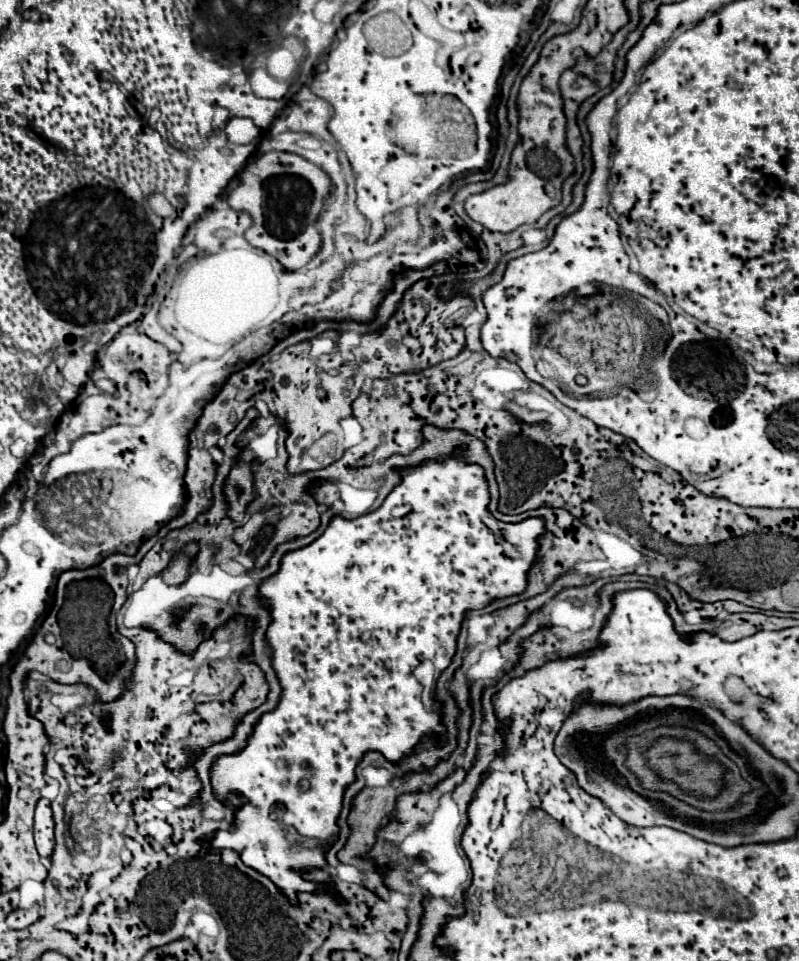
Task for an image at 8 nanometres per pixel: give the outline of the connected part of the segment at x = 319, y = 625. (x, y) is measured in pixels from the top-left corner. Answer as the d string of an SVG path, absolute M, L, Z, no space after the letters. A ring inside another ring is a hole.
M462 456L424 460L418 466L396 468L396 472L400 474L400 484L394 486L380 508L358 516L358 520L334 516L320 538L304 548L286 552L278 572L260 582L260 602L270 610L272 618L266 630L266 642L272 652L272 668L282 686L282 696L272 712L258 718L242 750L222 754L210 766L214 796L224 806L232 806L234 800L236 810L232 828L216 830L212 838L200 840L202 846L238 852L244 864L268 876L292 904L296 904L300 892L318 890L334 896L338 904L346 904L346 900L332 884L308 882L302 876L302 872L326 868L328 862L322 858L322 852L288 852L276 818L294 826L300 836L324 840L328 834L340 830L338 816L342 798L346 788L356 782L356 766L366 752L376 750L388 762L396 764L410 756L426 736L438 736L438 746L446 742L442 718L430 714L438 710L433 699L437 680L434 668L442 674L452 664L462 620L468 610L486 608L498 598L518 596L526 590L530 568L538 562L538 540L546 534L542 518L510 524L512 528L508 528L508 532L500 522L504 538L508 534L510 542L520 550L520 558L508 558L492 530L482 522L482 516L490 514L490 492L484 470L478 464L464 462ZM402 504L408 504L412 510L402 518L394 518L392 508ZM302 780L308 780L306 790L300 788Z

